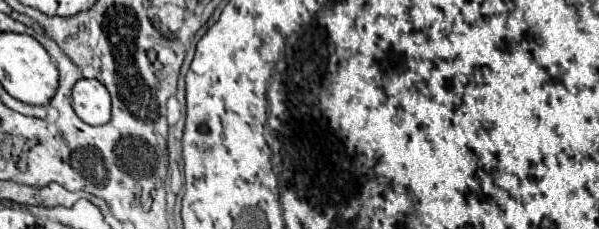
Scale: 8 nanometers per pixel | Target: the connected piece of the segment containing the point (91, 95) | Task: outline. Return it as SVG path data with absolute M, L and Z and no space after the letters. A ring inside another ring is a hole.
M81 78L73 86L73 110L83 122L91 126L105 124L109 122L109 110L111 110L109 92L99 80Z

